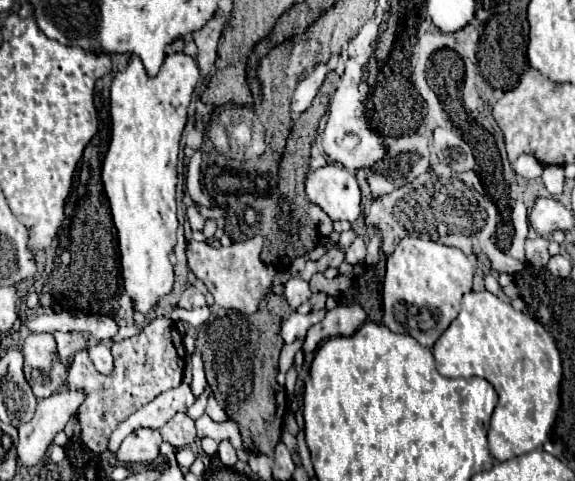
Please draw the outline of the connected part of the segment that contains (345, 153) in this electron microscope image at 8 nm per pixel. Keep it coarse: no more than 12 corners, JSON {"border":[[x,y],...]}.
{"border":[[340,80],[322,142],[334,162],[372,168],[388,152],[358,82]]}

